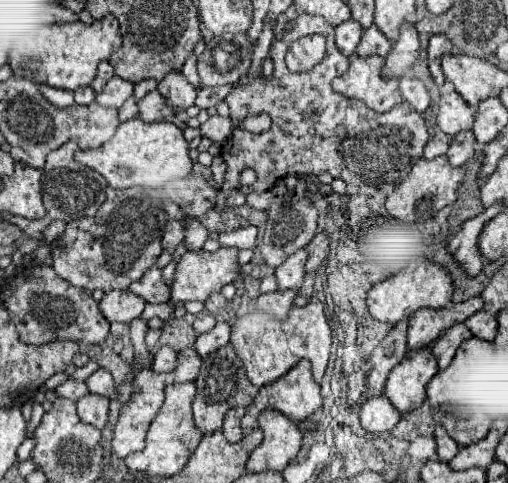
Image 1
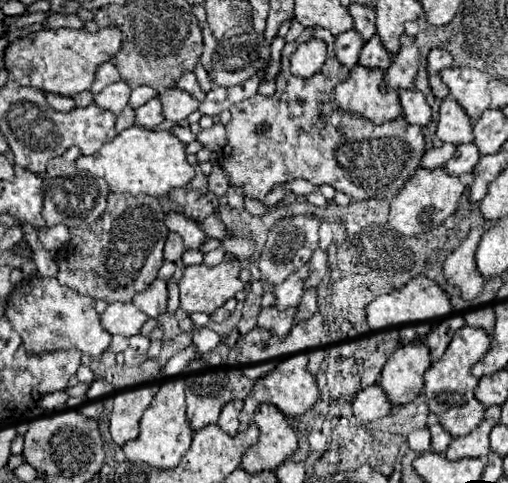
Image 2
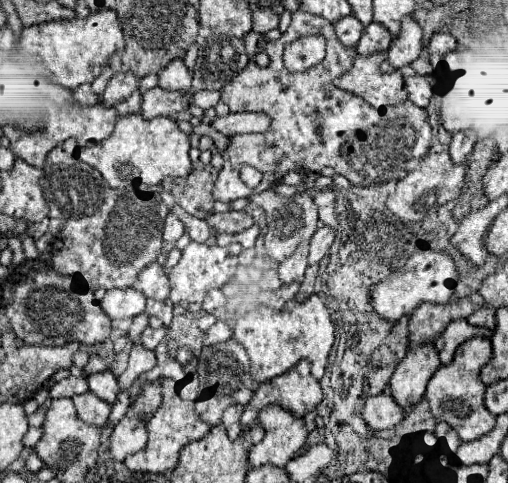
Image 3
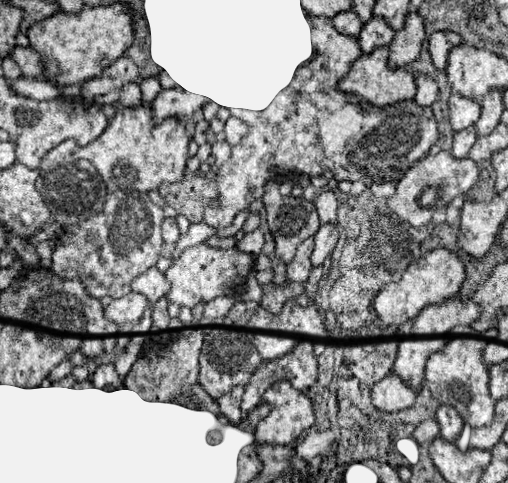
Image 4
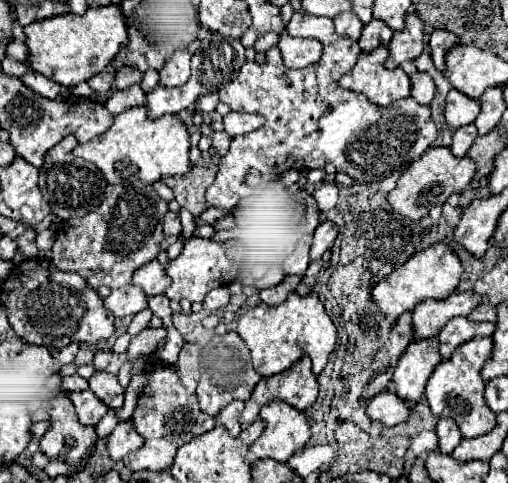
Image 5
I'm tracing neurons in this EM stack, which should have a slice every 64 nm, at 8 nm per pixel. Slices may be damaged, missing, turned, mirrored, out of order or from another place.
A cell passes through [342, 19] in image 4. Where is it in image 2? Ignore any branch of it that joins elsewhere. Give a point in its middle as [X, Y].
[349, 46]

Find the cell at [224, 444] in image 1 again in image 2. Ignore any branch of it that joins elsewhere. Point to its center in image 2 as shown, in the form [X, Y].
[199, 480]

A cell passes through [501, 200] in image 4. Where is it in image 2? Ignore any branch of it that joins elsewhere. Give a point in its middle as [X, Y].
[461, 267]

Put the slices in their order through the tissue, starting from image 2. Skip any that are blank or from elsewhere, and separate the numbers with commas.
2, 1, 3, 5, 4

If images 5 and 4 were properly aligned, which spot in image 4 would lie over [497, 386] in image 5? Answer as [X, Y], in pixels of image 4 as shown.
[498, 376]

